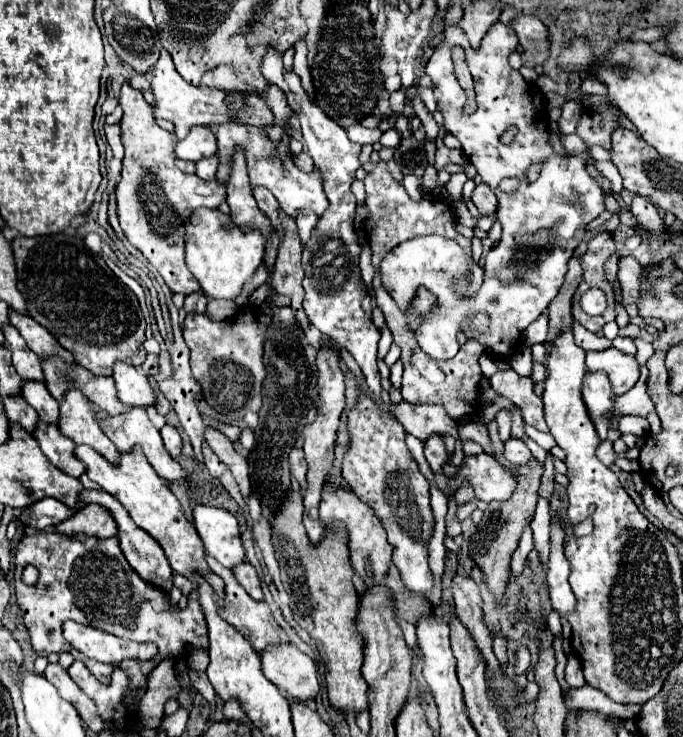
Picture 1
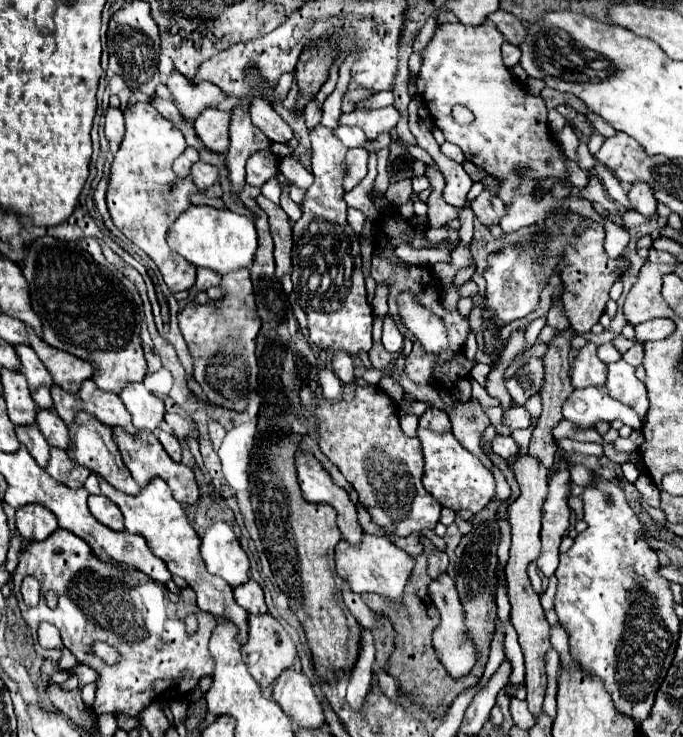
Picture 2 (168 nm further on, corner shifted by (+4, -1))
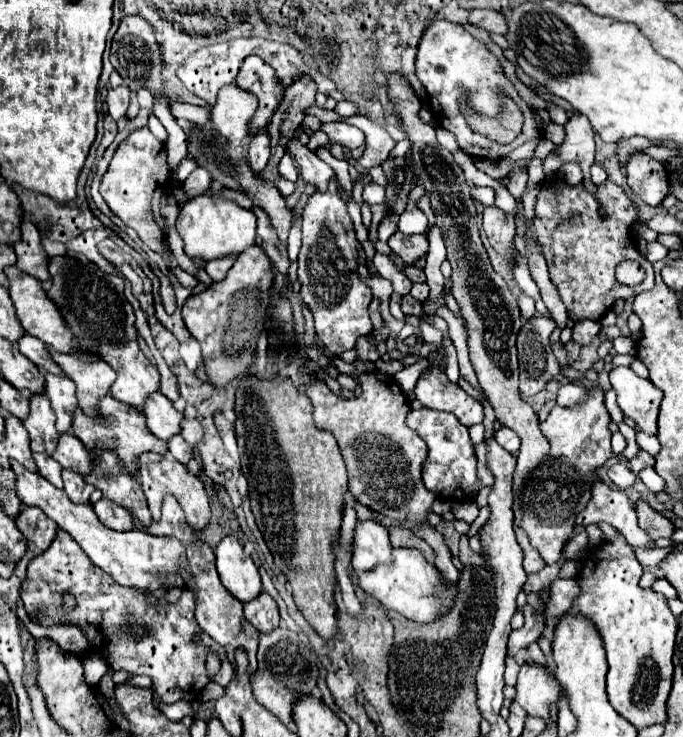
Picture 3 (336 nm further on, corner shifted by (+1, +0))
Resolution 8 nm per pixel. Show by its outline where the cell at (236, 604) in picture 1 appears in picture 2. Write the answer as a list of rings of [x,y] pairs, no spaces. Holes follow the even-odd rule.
[[[250,615],[250,637],[248,643],[242,645],[242,657],[248,665],[250,675],[258,681],[258,685],[262,687],[262,693],[266,697],[272,697],[272,685],[276,683],[276,679],[280,677],[282,671],[292,669],[294,667],[294,659],[296,659],[296,645],[290,639],[290,635],[286,633],[286,629],[272,617],[272,615]]]

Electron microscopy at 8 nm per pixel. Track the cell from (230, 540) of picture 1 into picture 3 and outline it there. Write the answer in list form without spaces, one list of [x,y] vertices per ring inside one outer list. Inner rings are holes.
[[[225,536],[215,546],[217,572],[223,586],[241,602],[253,600],[261,592],[261,576],[251,556],[243,552],[243,546],[235,536]]]

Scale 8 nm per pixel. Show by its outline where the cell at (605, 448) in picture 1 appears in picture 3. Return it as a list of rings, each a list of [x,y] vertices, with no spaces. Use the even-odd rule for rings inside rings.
[[[441,354],[435,356],[431,364],[431,374],[421,376],[417,386],[415,386],[415,396],[417,400],[431,410],[443,410],[451,412],[459,418],[461,424],[473,426],[483,420],[483,406],[473,400],[463,388],[457,384],[451,384],[443,372],[439,372],[441,364]]]

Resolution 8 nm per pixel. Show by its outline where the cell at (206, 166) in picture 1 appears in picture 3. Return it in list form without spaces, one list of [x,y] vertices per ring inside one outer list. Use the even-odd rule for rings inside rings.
[[[195,168],[193,172],[191,172],[191,176],[183,182],[183,190],[193,198],[193,196],[199,196],[201,192],[207,192],[209,190],[209,186],[211,186],[211,182],[213,182],[213,178],[211,178],[211,174],[209,174],[209,170],[205,170],[205,168]]]

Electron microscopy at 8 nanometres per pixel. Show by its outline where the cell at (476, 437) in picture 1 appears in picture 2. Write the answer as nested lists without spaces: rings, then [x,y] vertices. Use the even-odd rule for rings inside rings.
[[[494,467],[494,477],[496,477],[496,483],[498,483],[498,489],[496,489],[496,495],[492,497],[492,501],[504,501],[508,495],[510,495],[510,487],[508,487],[508,483],[506,483],[506,479],[504,479],[504,475]]]

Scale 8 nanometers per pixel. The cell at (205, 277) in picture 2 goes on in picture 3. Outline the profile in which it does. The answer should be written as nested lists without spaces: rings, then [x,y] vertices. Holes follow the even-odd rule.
[[[229,256],[229,258],[221,258],[221,260],[211,260],[205,264],[205,272],[217,282],[217,280],[223,280],[225,274],[229,272],[229,268],[233,266],[235,262],[235,256]]]

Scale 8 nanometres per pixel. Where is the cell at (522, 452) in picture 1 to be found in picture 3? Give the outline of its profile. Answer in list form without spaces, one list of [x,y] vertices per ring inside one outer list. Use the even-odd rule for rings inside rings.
[[[503,426],[501,430],[495,432],[495,440],[497,440],[499,446],[503,446],[511,454],[515,454],[519,450],[519,436],[511,428],[507,428],[507,426]]]

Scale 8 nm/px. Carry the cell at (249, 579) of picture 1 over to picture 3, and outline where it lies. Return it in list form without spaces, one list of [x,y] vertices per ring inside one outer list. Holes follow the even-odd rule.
[[[263,590],[259,598],[253,598],[245,604],[245,618],[263,634],[279,626],[279,610],[275,600]]]

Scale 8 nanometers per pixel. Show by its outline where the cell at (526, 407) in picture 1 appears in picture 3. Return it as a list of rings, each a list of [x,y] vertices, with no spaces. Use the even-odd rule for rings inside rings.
[[[531,318],[525,322],[517,336],[521,384],[519,392],[523,398],[533,396],[545,388],[545,384],[559,372],[559,362],[549,348],[549,336],[555,330],[551,318]]]

